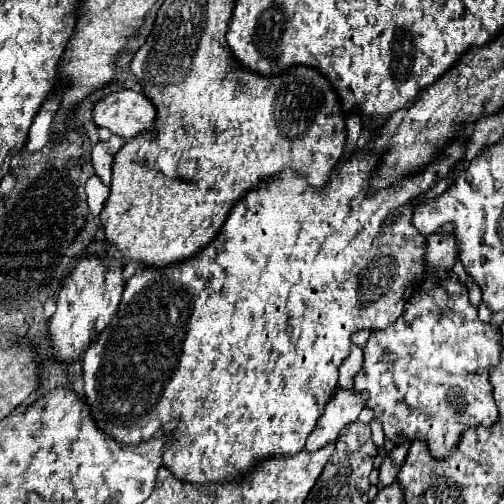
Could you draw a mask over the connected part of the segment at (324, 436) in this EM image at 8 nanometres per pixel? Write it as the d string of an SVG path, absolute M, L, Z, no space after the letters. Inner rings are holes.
M337 387L335 393L331 395L323 415L319 417L319 423L315 425L315 431L311 431L311 435L307 437L305 449L309 453L313 453L313 451L321 449L323 445L327 445L329 441L337 439L349 423L357 421L363 407L365 407L363 395L359 395L353 389L349 391L349 389Z

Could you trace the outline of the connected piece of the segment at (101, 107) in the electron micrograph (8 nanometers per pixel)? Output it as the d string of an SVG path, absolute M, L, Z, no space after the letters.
M115 91L95 103L93 123L131 139L145 129L153 129L155 107L141 91Z

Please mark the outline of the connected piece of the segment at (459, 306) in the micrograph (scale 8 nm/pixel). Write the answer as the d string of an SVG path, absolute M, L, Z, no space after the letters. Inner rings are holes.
M451 273L451 279L447 279L447 283L439 283L439 287L435 287L435 283L427 283L427 279L425 279L419 285L419 289L413 293L413 297L407 301L405 311L399 317L399 321L395 321L387 329L371 331L371 337L369 337L369 341L365 345L365 363L363 363L361 371L355 375L355 389L365 395L365 403L367 403L367 407L371 407L375 411L375 419L381 421L387 439L391 439L391 441L423 439L423 441L429 443L431 455L435 459L443 459L445 455L455 451L455 445L459 443L463 429L471 429L471 427L477 427L477 425L491 427L497 421L497 405L495 405L495 399L493 399L493 385L489 381L489 369L499 363L499 353L501 353L501 331L499 331L497 325L483 323L479 319L477 307L473 307L471 301L469 301L467 287L463 283L459 283L459 279L453 273Z

